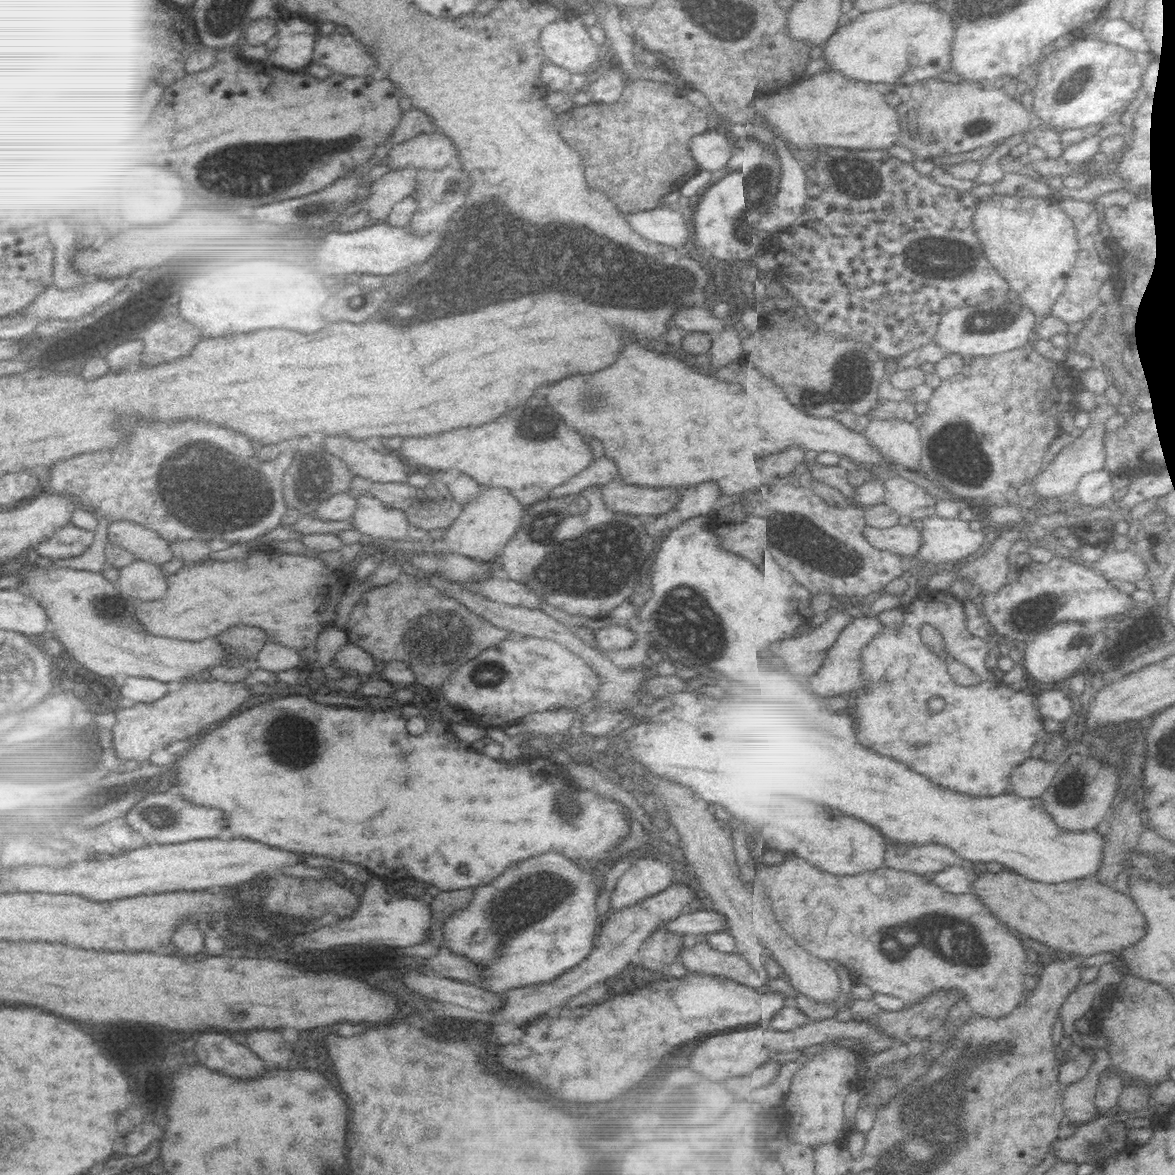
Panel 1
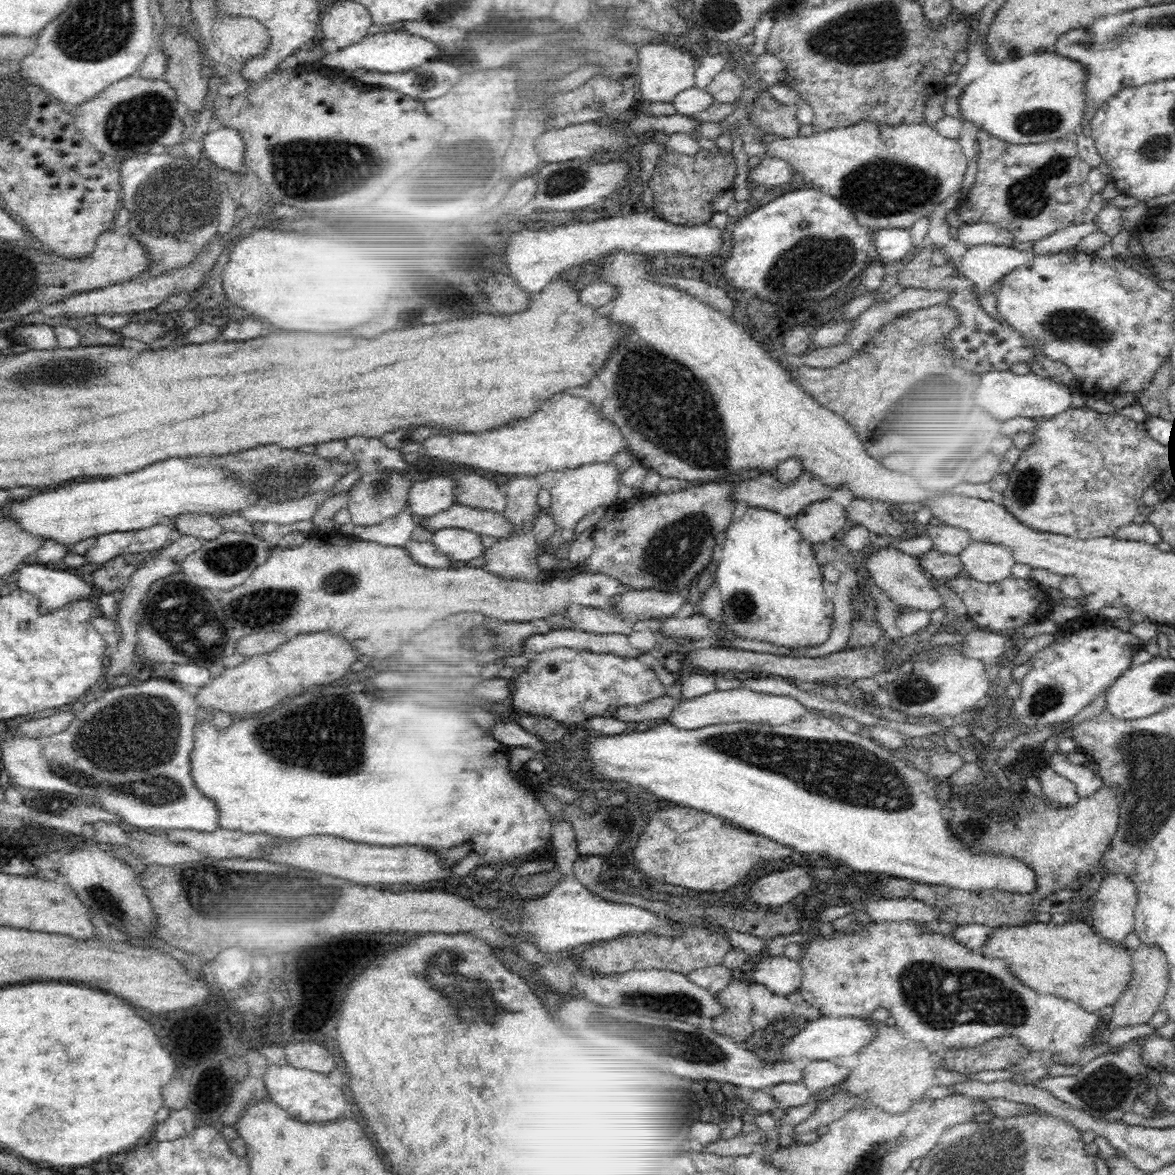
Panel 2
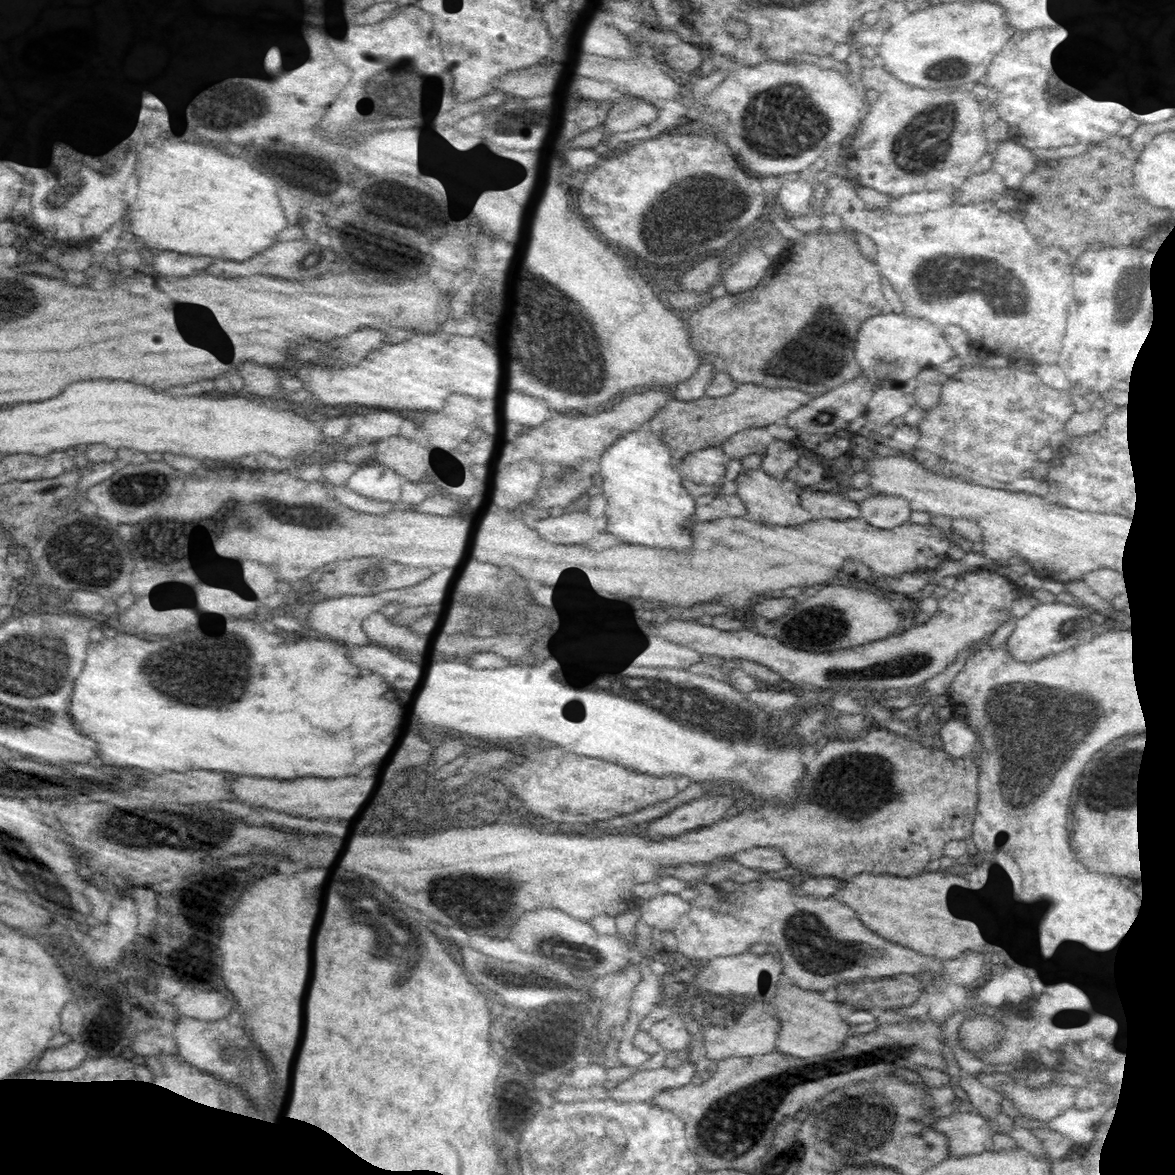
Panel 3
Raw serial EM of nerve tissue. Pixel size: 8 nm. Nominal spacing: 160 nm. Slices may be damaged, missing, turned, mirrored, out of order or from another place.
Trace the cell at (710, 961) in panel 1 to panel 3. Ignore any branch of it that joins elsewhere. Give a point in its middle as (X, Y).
(663, 912)

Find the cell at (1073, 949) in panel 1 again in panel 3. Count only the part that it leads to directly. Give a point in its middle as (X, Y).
(936, 914)

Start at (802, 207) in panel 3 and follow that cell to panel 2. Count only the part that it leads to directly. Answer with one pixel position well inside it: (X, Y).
(890, 246)

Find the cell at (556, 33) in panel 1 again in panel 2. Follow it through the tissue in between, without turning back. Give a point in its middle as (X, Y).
(663, 71)

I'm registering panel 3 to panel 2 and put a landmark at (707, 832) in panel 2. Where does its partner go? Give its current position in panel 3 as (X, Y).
(584, 772)

